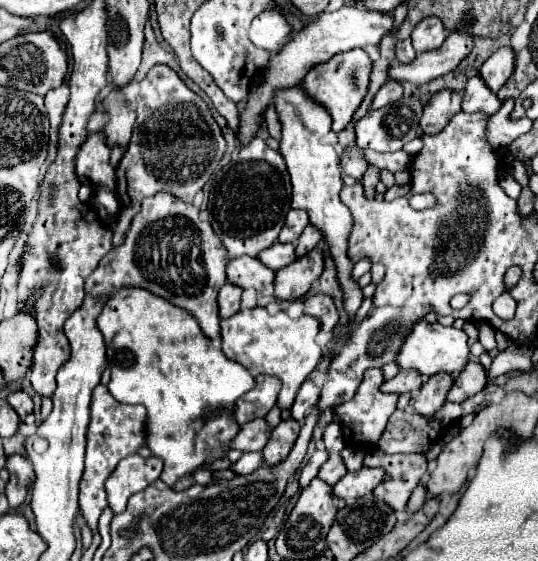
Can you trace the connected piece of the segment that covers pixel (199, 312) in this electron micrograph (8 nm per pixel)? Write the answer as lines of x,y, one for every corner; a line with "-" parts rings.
158,192
154,198
146,198
142,202
140,212
134,216
130,230
126,234
126,240
120,248
112,248
98,264
98,268
90,274
86,280
86,292
94,296
106,296
114,294
122,288
144,288
164,300
170,300
170,304
178,308
188,308
192,316
196,316
202,332
208,338
218,338
220,334
220,316
216,306
216,296
220,286
226,282
226,248
218,240
216,232
210,228
208,222
200,220
198,210
190,204
184,204
182,200
174,198
172,194

